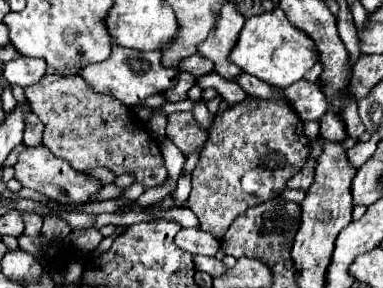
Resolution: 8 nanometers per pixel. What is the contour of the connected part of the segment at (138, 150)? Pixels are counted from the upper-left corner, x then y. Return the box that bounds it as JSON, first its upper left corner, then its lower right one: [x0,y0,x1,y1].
[24,74,166,188]

